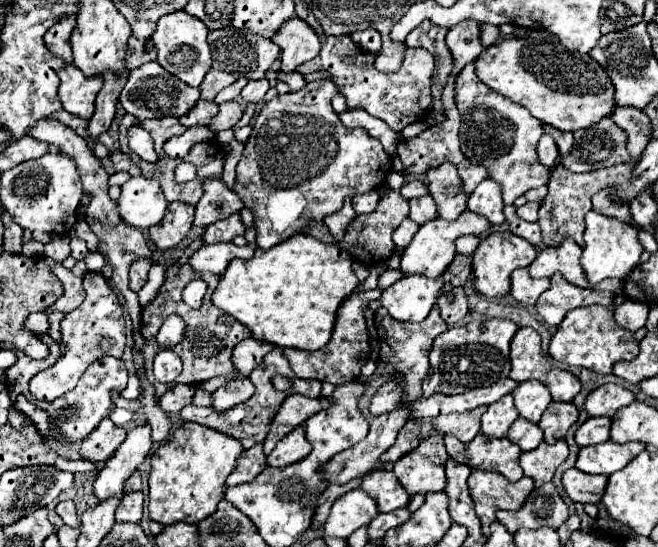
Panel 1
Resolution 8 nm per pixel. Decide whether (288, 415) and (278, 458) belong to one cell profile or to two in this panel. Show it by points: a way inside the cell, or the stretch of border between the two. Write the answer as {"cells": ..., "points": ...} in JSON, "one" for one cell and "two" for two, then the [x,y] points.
{"cells":"two","points":[[266,455],[271,454],[277,442],[280,442],[285,436],[292,433],[297,426],[304,425]]}

